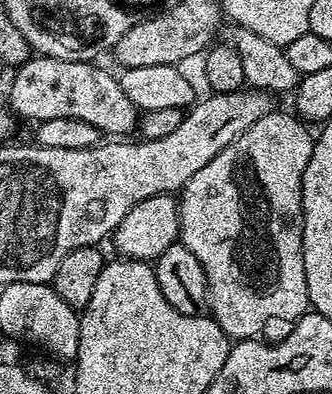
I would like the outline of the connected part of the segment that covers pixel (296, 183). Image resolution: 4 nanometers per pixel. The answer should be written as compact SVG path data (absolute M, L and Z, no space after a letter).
M274 111L263 115L263 119L259 119L259 123L255 123L250 129L243 131L243 135L236 137L227 147L223 147L223 151L219 151L219 155L215 155L215 159L211 159L203 167L199 167L199 171L195 171L195 175L191 175L191 179L187 179L187 183L179 191L177 222L181 228L179 234L180 244L185 245L187 251L194 253L195 259L199 259L209 284L209 309L211 310L211 316L225 332L226 337L230 339L245 339L245 283L249 283L251 275L255 275L255 279L257 279L257 273L273 273L273 277L277 275L277 279L281 279L281 293L285 293L287 297L289 295L293 297L295 293L303 295L303 281L307 281L307 275L303 267L301 180L303 179L303 171L311 159L315 137L314 134L309 134L310 126L306 122L292 112L289 113Z

